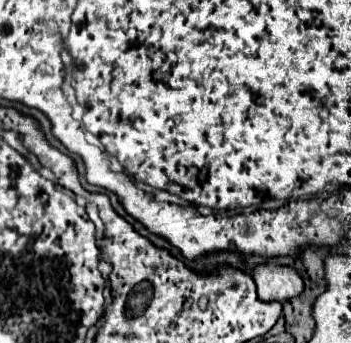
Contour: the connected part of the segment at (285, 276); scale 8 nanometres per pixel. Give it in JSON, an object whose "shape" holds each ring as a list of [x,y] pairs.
{"shape":[[[259,265],[253,271],[253,281],[257,285],[257,295],[261,301],[291,301],[303,293],[303,279],[291,267]]]}

